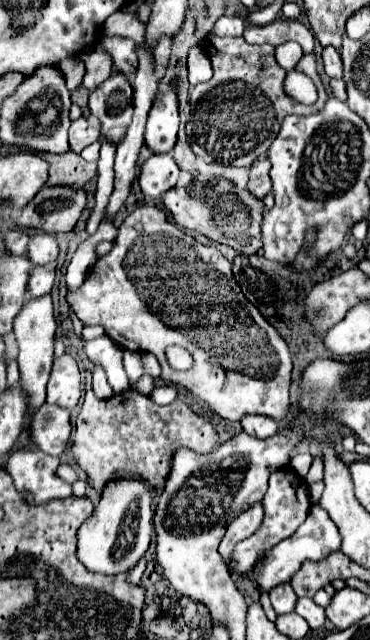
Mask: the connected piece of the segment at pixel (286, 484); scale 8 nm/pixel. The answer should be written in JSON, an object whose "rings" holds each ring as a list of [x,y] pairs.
{"rings":[[[281,468],[275,474],[271,474],[269,476],[269,490],[263,498],[263,522],[253,536],[243,540],[233,550],[233,562],[235,562],[233,566],[235,566],[237,574],[243,576],[243,574],[251,572],[257,558],[261,558],[267,552],[267,548],[271,548],[271,546],[275,546],[275,542],[281,542],[283,538],[291,536],[303,524],[303,518],[307,518],[309,508],[311,508],[311,502],[309,502],[307,486],[291,468]]]}

